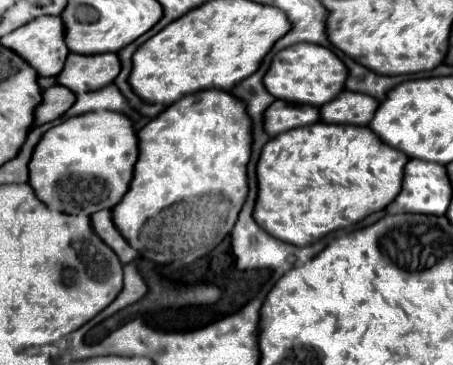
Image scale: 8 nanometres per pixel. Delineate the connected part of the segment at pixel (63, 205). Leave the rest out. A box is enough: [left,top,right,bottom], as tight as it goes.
[28,111,138,215]

